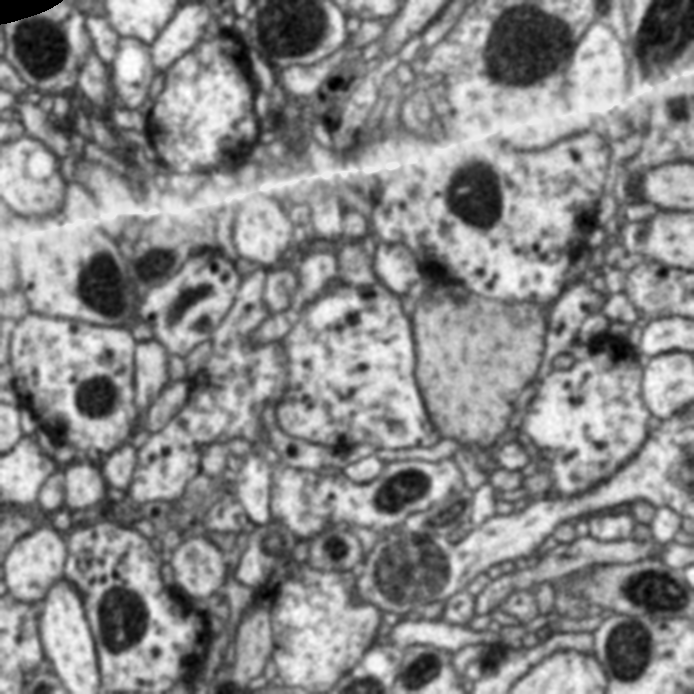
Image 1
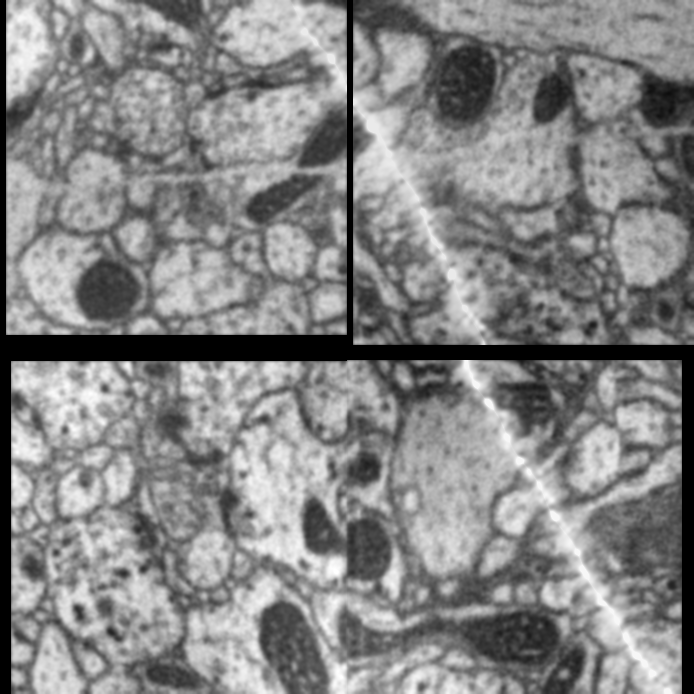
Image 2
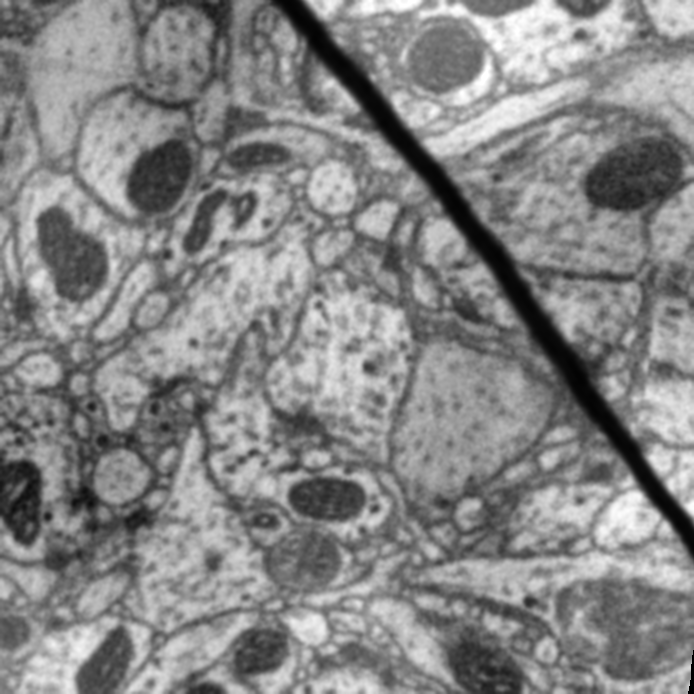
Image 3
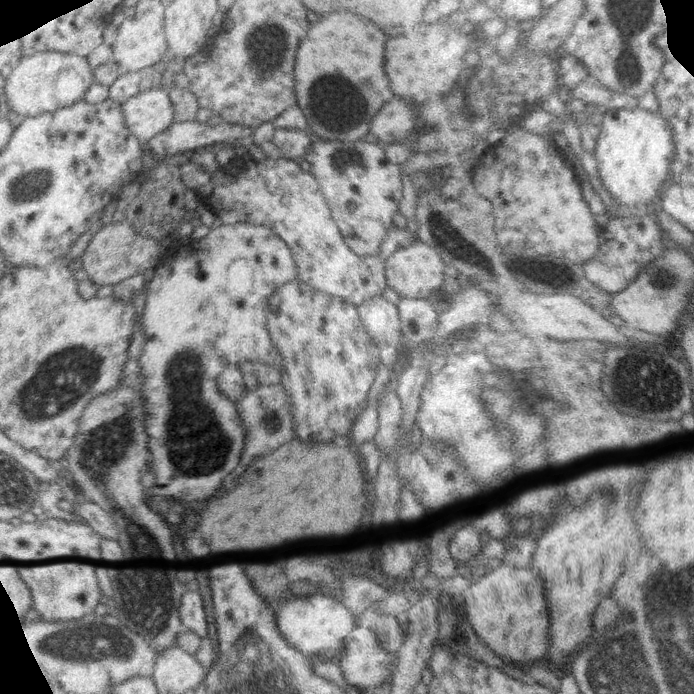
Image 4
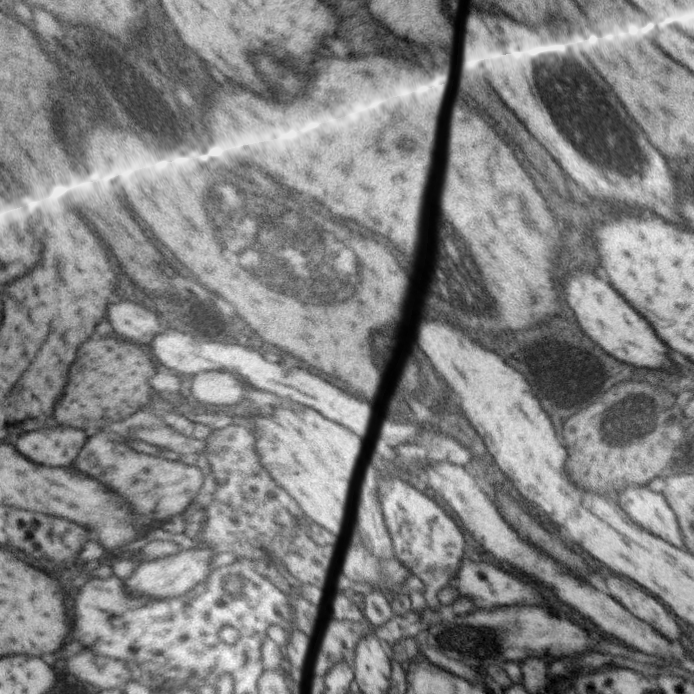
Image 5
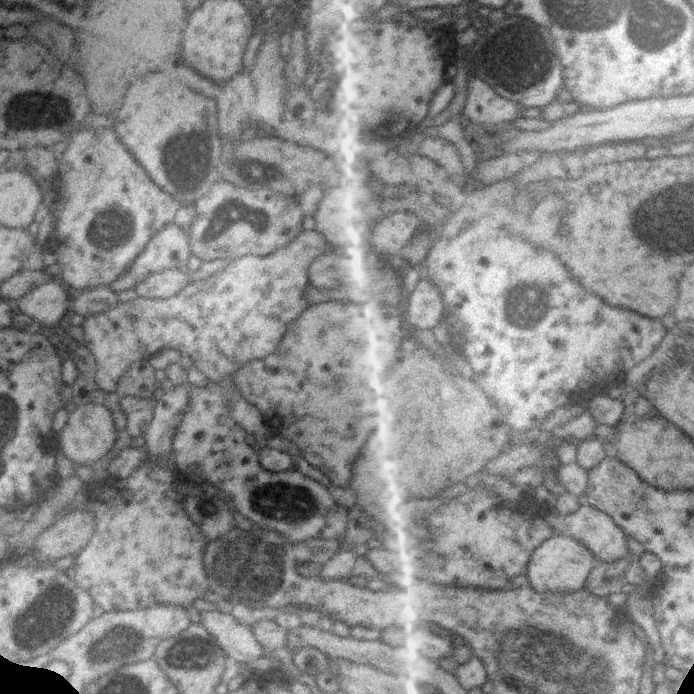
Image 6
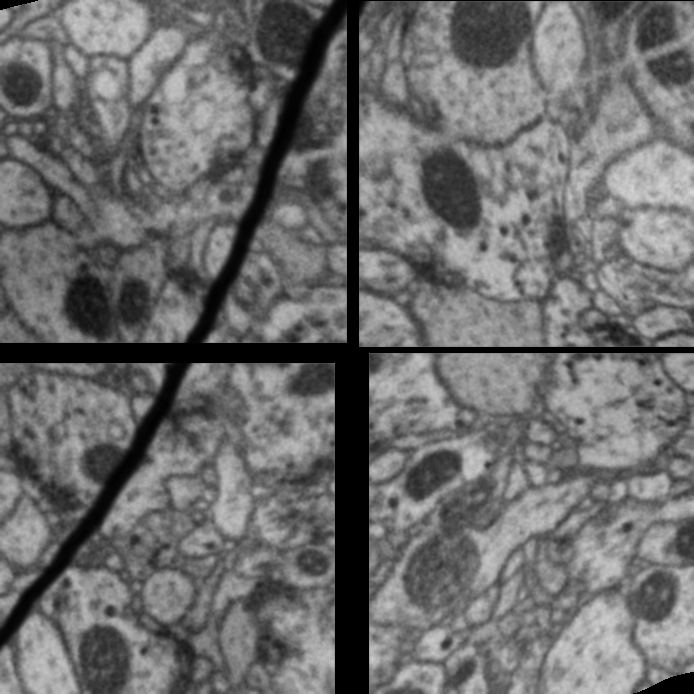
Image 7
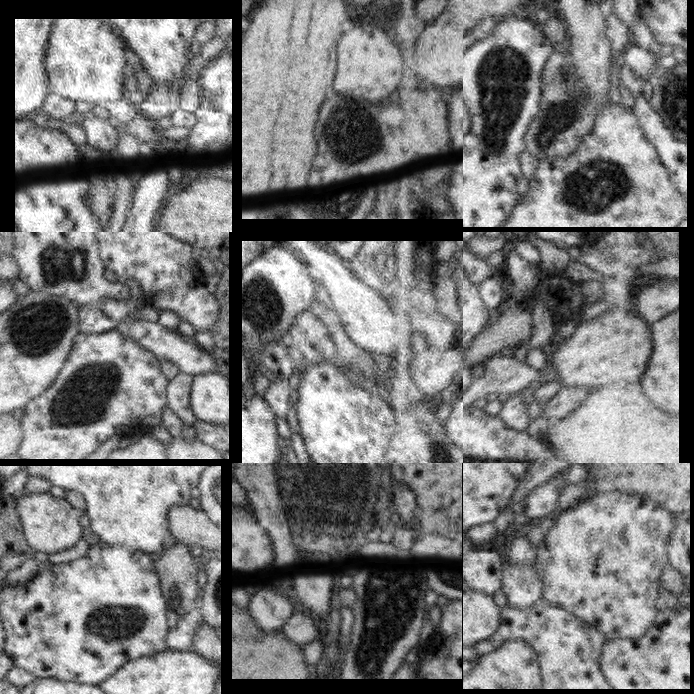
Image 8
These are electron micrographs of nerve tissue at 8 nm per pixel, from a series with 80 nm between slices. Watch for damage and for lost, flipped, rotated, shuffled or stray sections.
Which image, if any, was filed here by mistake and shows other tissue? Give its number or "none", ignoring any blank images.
5

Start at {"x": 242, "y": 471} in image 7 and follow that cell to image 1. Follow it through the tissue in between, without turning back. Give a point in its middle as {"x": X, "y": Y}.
{"x": 254, "y": 484}

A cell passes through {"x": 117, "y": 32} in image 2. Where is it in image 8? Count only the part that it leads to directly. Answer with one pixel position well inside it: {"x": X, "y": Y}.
{"x": 514, "y": 327}

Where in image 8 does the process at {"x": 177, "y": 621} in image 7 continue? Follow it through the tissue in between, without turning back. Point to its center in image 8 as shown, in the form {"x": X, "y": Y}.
{"x": 50, "y": 525}

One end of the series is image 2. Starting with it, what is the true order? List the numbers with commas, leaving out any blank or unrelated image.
2, 4, 8, 3, 6, 1, 7

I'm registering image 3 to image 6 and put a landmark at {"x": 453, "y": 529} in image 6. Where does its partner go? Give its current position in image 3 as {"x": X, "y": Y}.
{"x": 519, "y": 501}

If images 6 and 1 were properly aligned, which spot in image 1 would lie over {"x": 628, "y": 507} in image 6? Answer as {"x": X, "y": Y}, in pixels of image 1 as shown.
{"x": 683, "y": 301}

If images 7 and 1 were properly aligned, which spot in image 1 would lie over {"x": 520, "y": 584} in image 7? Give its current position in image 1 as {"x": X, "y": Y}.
{"x": 488, "y": 602}

